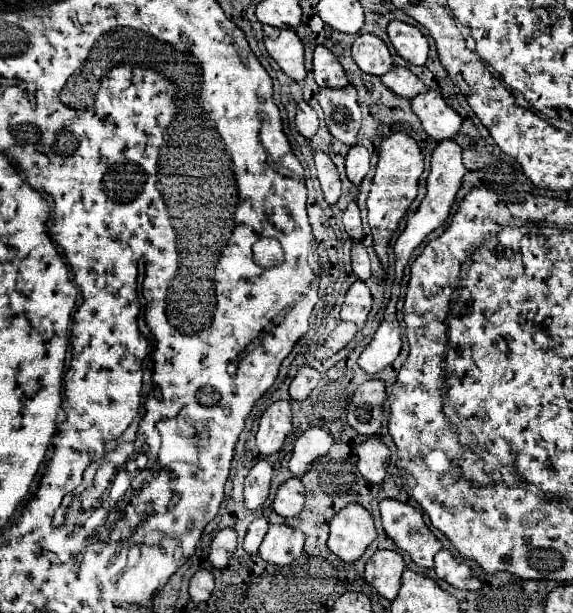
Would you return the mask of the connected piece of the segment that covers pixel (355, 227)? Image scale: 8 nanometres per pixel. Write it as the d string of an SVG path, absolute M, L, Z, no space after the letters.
M350 202L346 212L344 212L344 230L352 240L362 238L362 224L360 224L360 210L356 202Z

